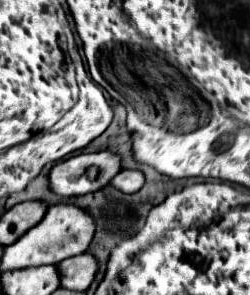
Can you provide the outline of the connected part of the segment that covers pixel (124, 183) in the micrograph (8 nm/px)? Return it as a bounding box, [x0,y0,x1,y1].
[111,170,145,194]

